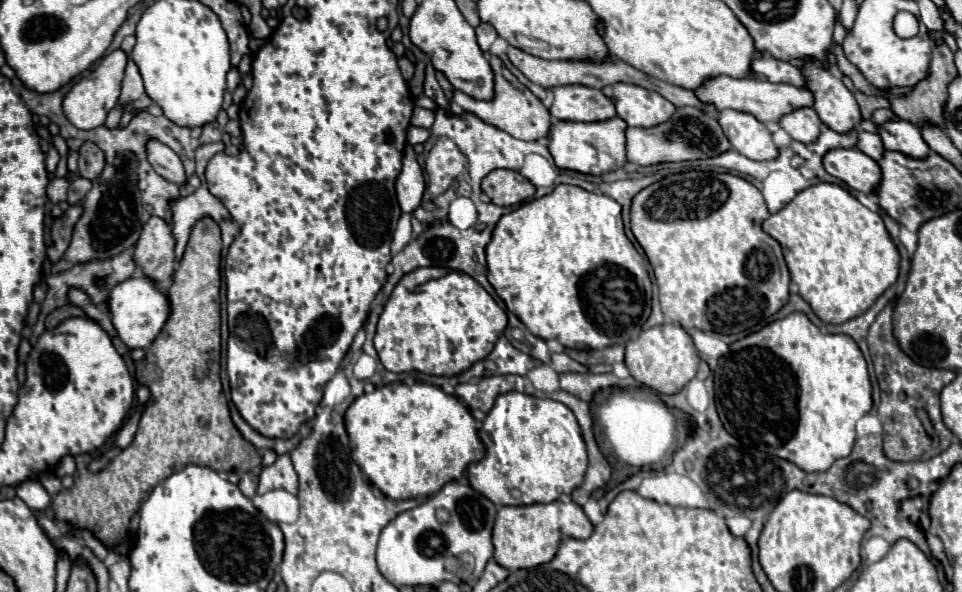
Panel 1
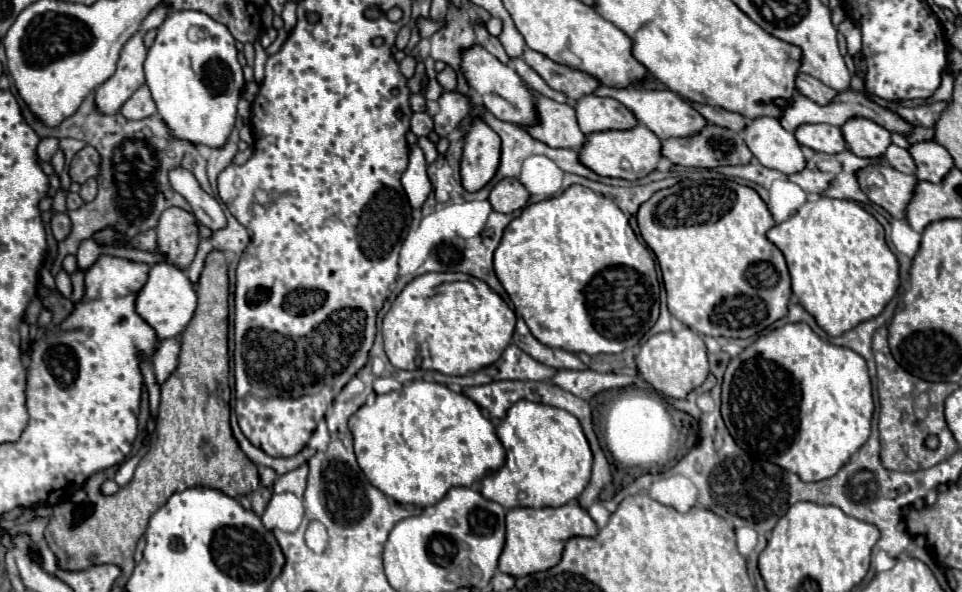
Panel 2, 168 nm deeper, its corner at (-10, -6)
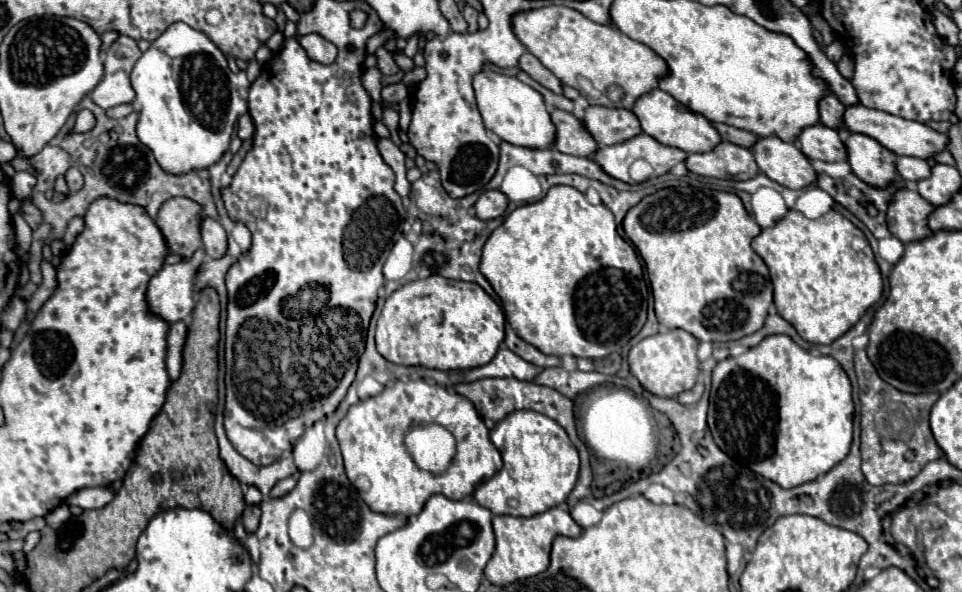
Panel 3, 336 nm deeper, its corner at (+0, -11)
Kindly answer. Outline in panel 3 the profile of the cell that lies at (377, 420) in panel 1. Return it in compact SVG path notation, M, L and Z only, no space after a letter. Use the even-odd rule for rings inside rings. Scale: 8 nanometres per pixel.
M422 379L408 383L396 381L386 387L382 395L352 405L346 417L338 423L336 437L348 479L376 513L418 515L424 503L436 493L442 493L448 499L470 497L480 481L490 479L503 465L498 449L488 437L488 427L474 405L462 395L450 393L440 385L428 385ZM416 423L440 423L452 431L452 437L456 439L456 455L444 475L420 471L420 467L412 463L412 457L404 447L404 435L408 435L408 427L416 427Z

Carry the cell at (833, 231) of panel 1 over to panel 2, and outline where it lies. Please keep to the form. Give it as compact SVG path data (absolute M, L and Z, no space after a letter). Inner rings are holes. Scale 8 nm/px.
M824 196L808 200L794 216L768 230L766 236L786 258L792 278L792 294L798 298L798 304L814 316L818 326L828 336L840 336L860 322L878 316L898 290L898 260L886 246L882 226L874 216L870 216L852 200L836 200Z

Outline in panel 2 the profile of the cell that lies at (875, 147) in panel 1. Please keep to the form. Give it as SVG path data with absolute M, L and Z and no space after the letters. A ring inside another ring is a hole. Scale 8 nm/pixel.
M890 146L886 156L884 156L898 172L904 172L904 174L914 174L916 172L916 162L912 158L912 154L900 146Z

